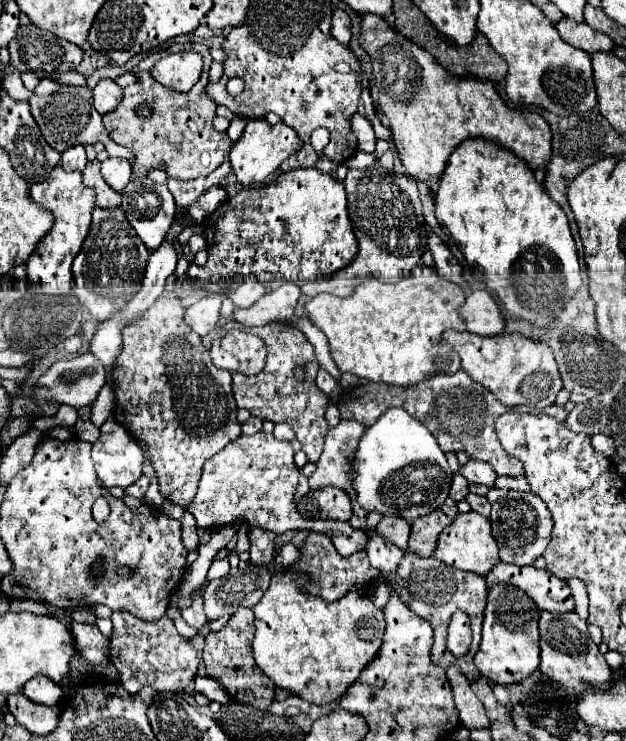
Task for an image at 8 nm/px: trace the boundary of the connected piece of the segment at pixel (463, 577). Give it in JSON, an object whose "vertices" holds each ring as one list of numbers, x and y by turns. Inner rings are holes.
{"vertices":[[407,552,405,558,399,564,399,572,393,576,393,588,399,592,401,600,423,620,427,620,433,626,435,632,435,642,433,642,433,650,431,650,431,660,435,664,439,664,441,668,447,668,447,664,455,662,469,680,479,678,479,670,473,664,473,656,479,650,479,642,481,642,481,622,483,622,483,610,487,604,487,584,483,576,477,576,473,572,463,572,457,568,451,568,443,562,439,562,437,558,417,558,415,554],[455,610,463,610,465,614,469,614,471,618,471,630,473,630,473,642,471,642,471,650,465,656,455,656,447,650,447,626,449,620,453,616]]}

